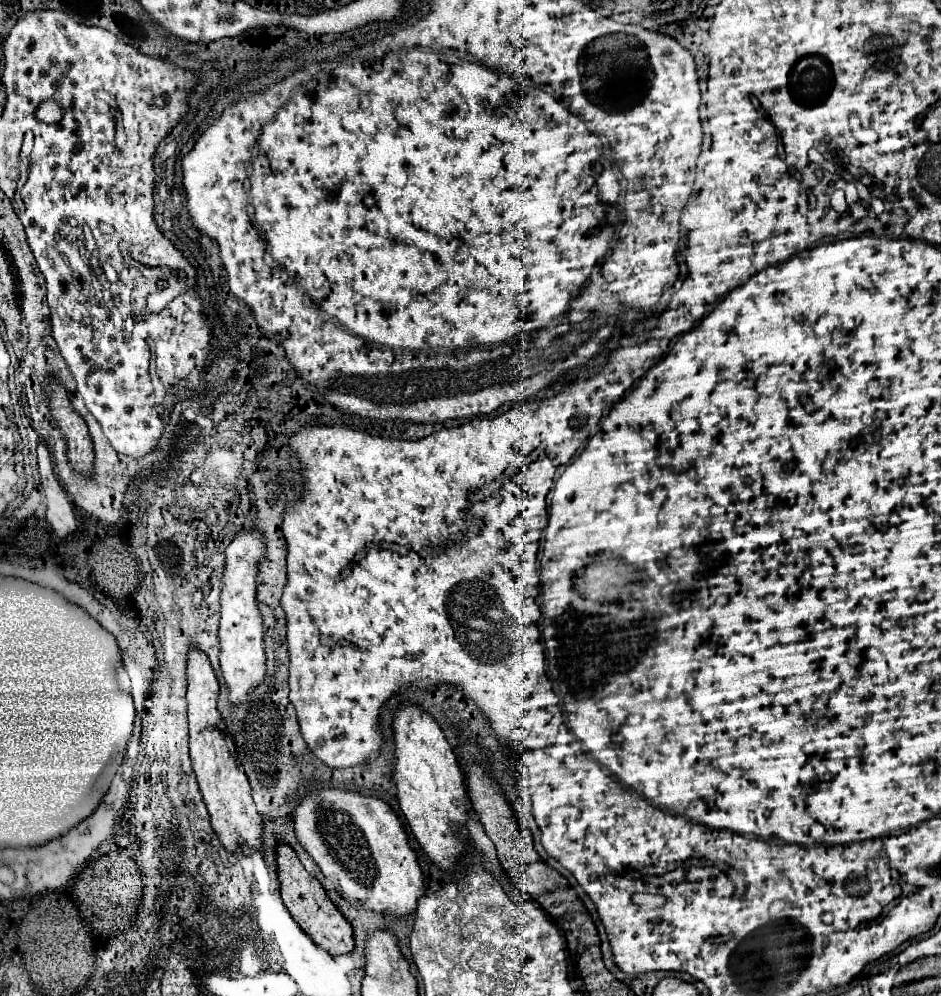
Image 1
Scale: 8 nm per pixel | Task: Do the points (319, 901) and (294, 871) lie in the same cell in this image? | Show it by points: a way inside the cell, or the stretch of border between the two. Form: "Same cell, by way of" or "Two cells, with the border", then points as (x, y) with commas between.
Same cell, by way of (319, 900)

